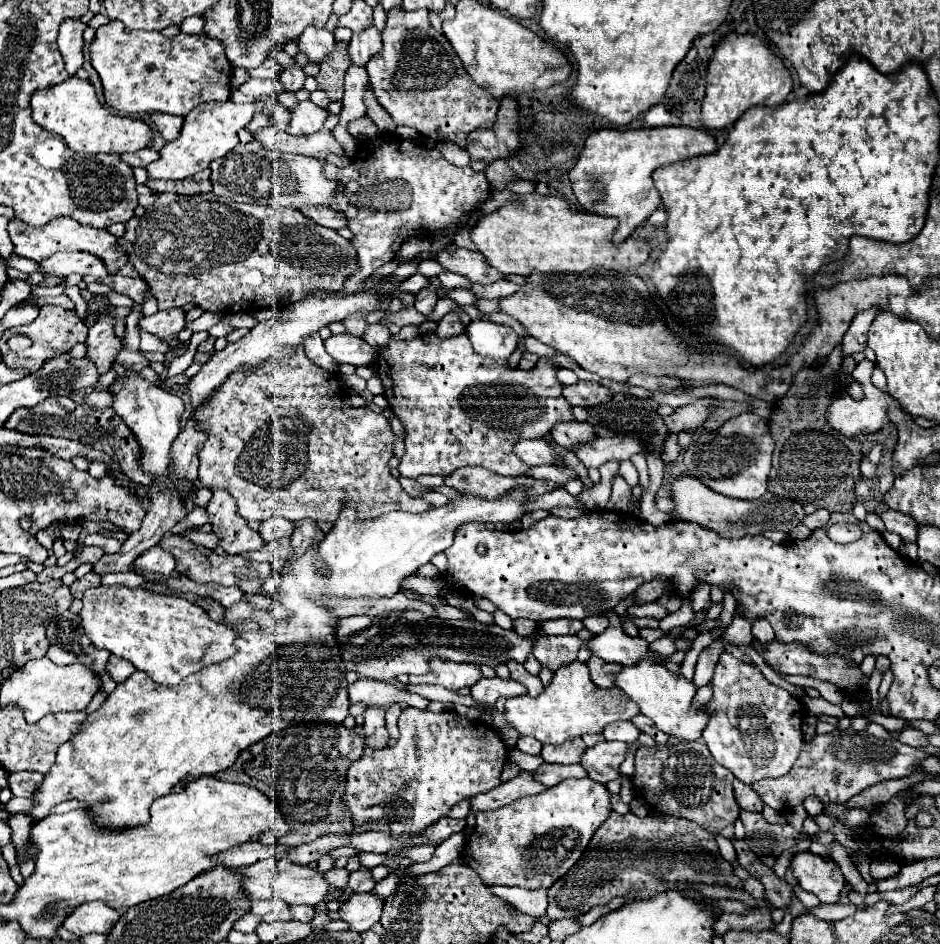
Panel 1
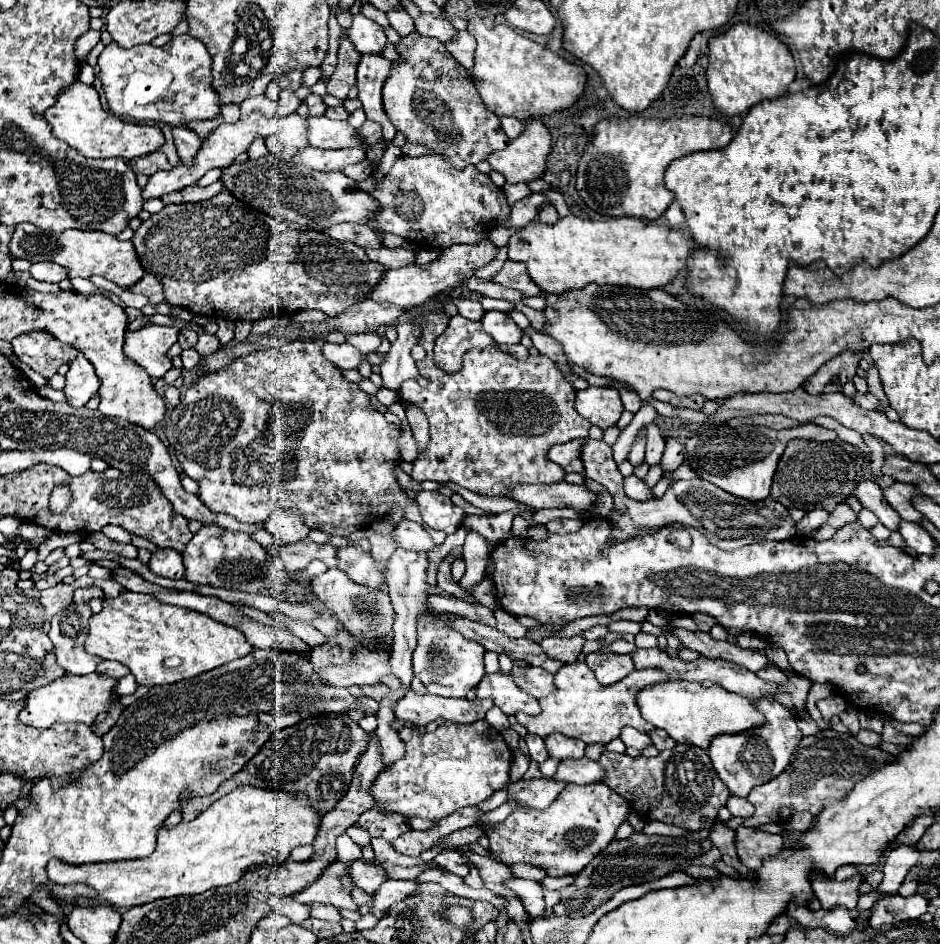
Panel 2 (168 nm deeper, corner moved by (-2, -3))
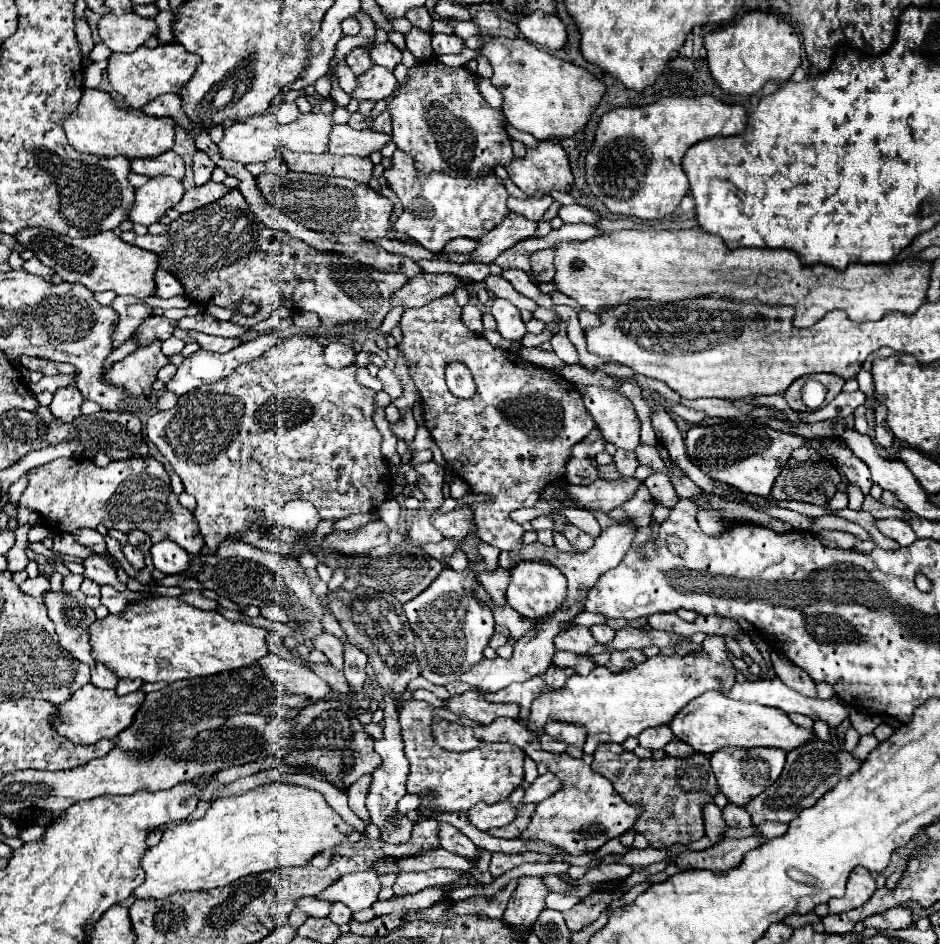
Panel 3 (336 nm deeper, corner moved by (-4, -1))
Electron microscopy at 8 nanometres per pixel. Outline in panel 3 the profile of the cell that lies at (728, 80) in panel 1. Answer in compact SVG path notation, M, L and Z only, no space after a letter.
M748 11L740 21L710 31L704 37L704 47L708 51L708 67L716 83L730 95L750 97L760 91L768 81L784 83L792 77L794 69L800 65L800 39L796 29L778 19L772 13Z

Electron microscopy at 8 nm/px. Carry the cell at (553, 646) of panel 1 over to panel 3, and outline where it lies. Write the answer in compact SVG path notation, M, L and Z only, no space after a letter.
M576 625L576 627L570 627L568 631L560 633L560 637L556 637L554 645L556 645L556 649L562 649L562 651L586 655L596 645L596 639L592 637L588 627Z

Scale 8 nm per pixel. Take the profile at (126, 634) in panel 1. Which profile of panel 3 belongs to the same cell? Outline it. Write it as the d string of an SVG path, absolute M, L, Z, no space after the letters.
M150 597L140 603L130 603L130 609L120 615L108 615L92 625L92 657L98 663L108 665L118 679L142 679L142 681L166 681L174 683L180 679L208 677L226 673L258 663L268 655L266 629L248 625L244 621L230 621L218 611L196 609L176 597Z

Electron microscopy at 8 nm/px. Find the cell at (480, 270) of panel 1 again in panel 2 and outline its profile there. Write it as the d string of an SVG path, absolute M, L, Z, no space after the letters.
M510 259L492 277L492 281L500 283L504 287L510 287L510 289L518 289L524 297L532 297L532 295L540 293L540 289L534 287L534 283L530 283L530 277L526 275L526 267L522 267L522 263L514 263Z

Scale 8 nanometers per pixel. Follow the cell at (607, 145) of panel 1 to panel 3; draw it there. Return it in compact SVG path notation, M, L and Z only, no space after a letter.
M712 95L666 97L664 103L612 109L602 115L596 141L586 155L586 181L610 213L644 221L670 217L688 193L688 177L682 169L686 149L714 135L740 135L744 127L746 109L722 103Z

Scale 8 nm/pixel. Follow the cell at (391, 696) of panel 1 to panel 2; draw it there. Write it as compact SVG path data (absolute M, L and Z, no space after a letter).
M408 691L402 699L394 703L394 713L404 723L418 723L420 727L444 717L452 723L472 723L484 719L486 711L492 707L492 699L452 699L438 695L418 695Z

